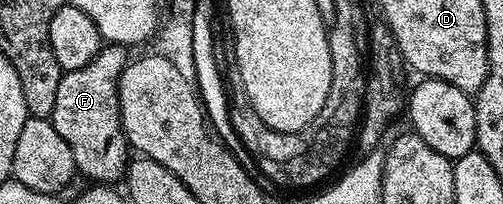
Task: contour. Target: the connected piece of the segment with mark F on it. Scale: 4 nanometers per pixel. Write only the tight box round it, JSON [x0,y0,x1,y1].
[50,44,130,184]

